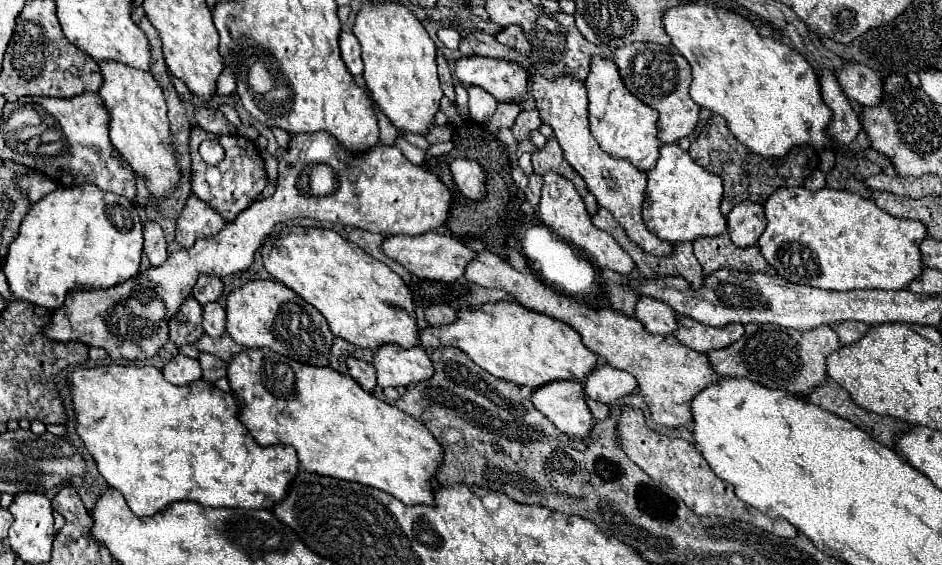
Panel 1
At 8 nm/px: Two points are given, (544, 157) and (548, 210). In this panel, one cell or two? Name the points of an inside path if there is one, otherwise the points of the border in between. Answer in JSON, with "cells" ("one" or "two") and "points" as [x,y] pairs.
{"cells":"two","points":[[542,175],[546,171],[553,171],[563,176],[563,178],[570,180],[581,195],[585,208],[591,217]]}

